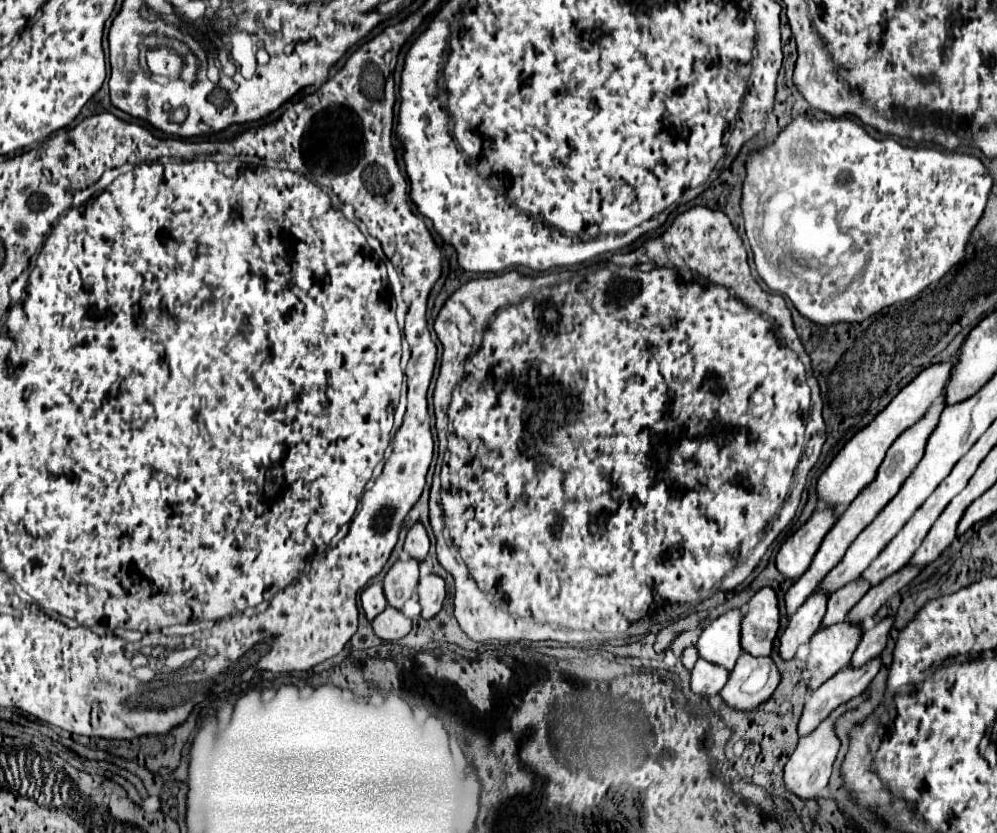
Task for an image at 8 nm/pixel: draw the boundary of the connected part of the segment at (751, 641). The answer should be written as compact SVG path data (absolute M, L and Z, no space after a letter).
M770 587L756 591L756 595L742 607L742 651L762 657L770 655L772 641L778 631L778 599Z

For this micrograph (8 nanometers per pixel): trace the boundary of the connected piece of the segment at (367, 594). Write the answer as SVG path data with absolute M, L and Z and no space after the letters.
M382 583L368 585L362 591L360 601L362 601L362 609L364 609L364 615L366 615L368 621L372 621L376 615L380 615L388 605L386 597L384 597L384 591L382 591Z

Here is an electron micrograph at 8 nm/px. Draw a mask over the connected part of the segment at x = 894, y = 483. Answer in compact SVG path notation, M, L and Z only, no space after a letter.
M942 397L942 399L938 399L938 401L932 403L932 407L924 413L924 417L922 417L918 423L914 423L912 427L908 427L906 431L902 431L902 435L900 435L900 437L892 443L892 447L888 449L886 459L884 459L884 463L880 465L880 471L878 471L876 479L854 499L854 503L850 503L848 509L844 509L844 511L838 515L834 527L826 533L826 537L824 537L824 541L822 541L818 553L814 555L812 565L808 567L808 571L786 591L784 601L786 601L786 615L788 615L788 617L794 615L796 609L812 595L814 587L816 587L816 585L826 577L826 573L828 573L832 567L836 567L838 561L844 557L844 553L848 551L850 543L876 519L878 511L882 511L882 509L888 505L888 501L892 501L892 497L900 491L904 479L912 473L912 469L916 469L916 463L920 463L920 459L922 459L922 455L924 455L924 443L928 441L928 435L932 435L932 427L936 427L936 423L940 421L940 411L944 411L944 407L946 407L946 401L944 401L944 397Z

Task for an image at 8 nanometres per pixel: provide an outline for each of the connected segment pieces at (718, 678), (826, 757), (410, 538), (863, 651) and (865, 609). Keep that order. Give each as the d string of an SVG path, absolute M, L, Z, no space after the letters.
M698 659L694 669L690 671L690 691L700 697L716 695L728 681L728 675L730 673L726 669L712 665L704 659Z
M864 695L858 697L858 699L852 699L852 701L844 703L844 705L840 705L818 729L814 729L808 737L802 737L798 741L796 751L792 753L792 757L788 759L788 763L784 767L784 785L786 785L786 789L790 793L794 793L796 797L800 797L802 801L814 801L814 799L818 799L820 791L828 785L828 779L830 779L830 773L832 773L832 763L834 763L834 759L838 755L838 749L840 749L840 741L838 741L838 737L832 731L834 719L840 717L846 709L852 709L852 707L860 705L862 699L864 699Z
M414 523L408 529L406 541L404 541L404 553L408 553L410 557L422 561L426 557L426 553L428 553L428 547L430 547L430 541L428 541L428 533L426 533L424 525Z
M892 617L882 619L880 623L876 623L872 629L864 631L860 645L856 647L852 659L850 659L850 667L862 667L862 663L868 663L868 659L876 659L882 649L886 647L886 637L888 631L892 629Z
M904 567L904 569L900 569L898 573L894 573L892 577L884 579L880 585L872 587L872 589L852 607L852 611L848 613L848 621L850 621L852 625L862 627L862 623L864 623L866 617L874 617L876 611L878 611L894 593L898 593L904 585L908 585L918 573L920 573L920 569L916 571L914 567Z

